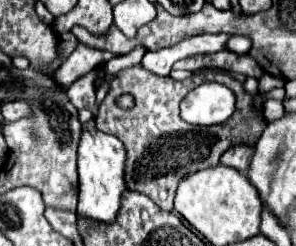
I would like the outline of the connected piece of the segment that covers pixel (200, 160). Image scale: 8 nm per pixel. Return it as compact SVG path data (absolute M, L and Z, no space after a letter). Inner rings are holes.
M142 64L120 70L110 80L110 90L100 104L96 116L96 126L124 142L126 148L126 168L124 184L128 190L142 192L156 202L162 210L172 210L172 200L176 186L190 174L216 166L220 156L234 144L254 144L262 130L264 118L252 108L252 96L242 88L238 80L220 70L200 70L188 80L176 82L170 76L158 76L146 70ZM204 82L220 82L236 94L236 112L222 124L216 126L190 126L180 118L180 102L184 96ZM120 94L132 94L136 104L132 110L122 110L116 106Z

